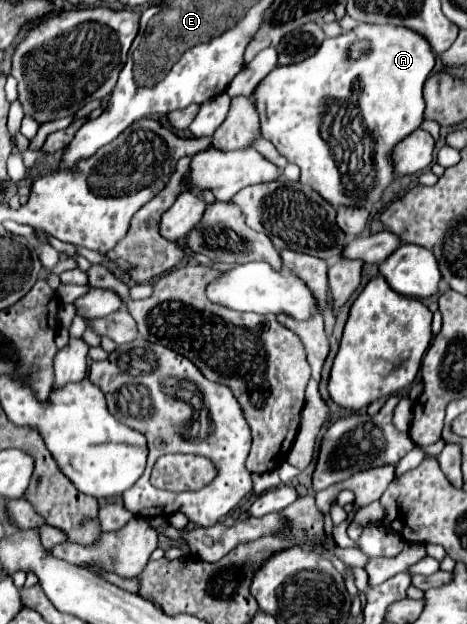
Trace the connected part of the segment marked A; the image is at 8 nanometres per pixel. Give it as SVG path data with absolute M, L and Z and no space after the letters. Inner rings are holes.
M360 24L352 32L346 32L334 40L326 38L318 52L306 60L290 66L276 66L256 86L252 100L260 114L262 134L288 162L300 168L300 182L312 186L326 202L332 202L336 208L372 208L376 202L380 202L382 192L394 180L394 146L414 132L422 122L422 88L434 64L436 56L420 34L402 26ZM362 42L366 44L366 50L360 56L352 56L350 48Z

